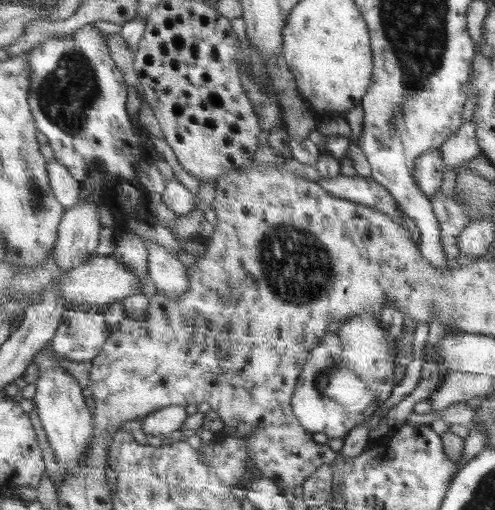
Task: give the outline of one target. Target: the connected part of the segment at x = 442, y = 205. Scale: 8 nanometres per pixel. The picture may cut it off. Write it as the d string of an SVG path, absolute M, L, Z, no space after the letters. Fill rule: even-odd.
M456 195L438 196L434 200L434 212L440 223L440 236L442 236L442 247L448 258L459 258L458 236L464 227L468 226L470 220L465 214L465 209L458 207Z

